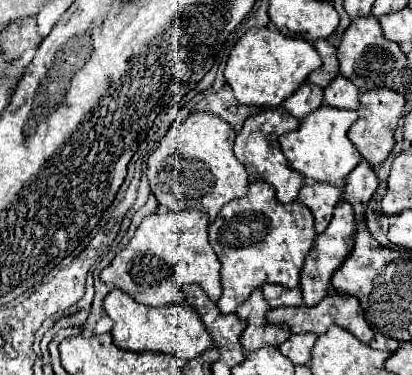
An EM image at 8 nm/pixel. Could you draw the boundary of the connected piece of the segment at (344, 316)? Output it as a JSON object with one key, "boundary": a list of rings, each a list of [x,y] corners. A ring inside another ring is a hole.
{"boundary":[[[327,295],[319,305],[315,307],[277,307],[277,309],[271,309],[267,313],[267,321],[271,325],[281,325],[281,323],[287,323],[291,333],[325,333],[331,325],[337,325],[337,327],[343,327],[347,331],[351,331],[361,343],[369,343],[373,339],[373,331],[371,327],[365,323],[365,317],[361,313],[361,307],[359,307],[359,301],[355,297],[347,297],[347,295]]]}

